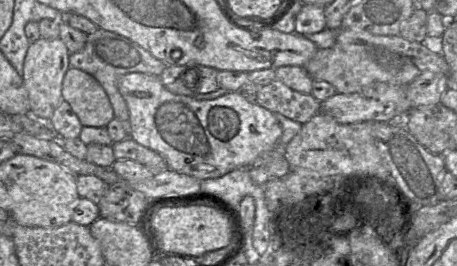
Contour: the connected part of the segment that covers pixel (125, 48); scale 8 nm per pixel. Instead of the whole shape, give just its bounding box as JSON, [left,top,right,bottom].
[69,28,167,136]

